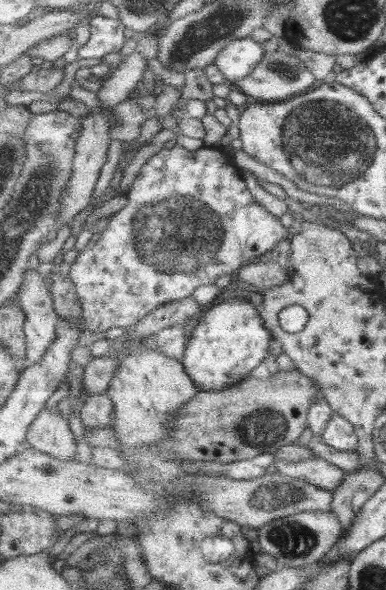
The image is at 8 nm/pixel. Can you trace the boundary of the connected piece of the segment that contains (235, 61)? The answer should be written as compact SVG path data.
M251 38L229 42L219 53L215 64L233 83L245 79L266 57L263 47Z

